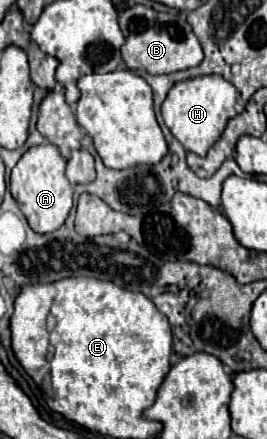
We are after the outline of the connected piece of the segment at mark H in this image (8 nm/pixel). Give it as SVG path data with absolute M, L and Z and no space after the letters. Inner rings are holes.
M198 76L192 80L176 82L164 104L162 104L162 118L172 136L188 150L198 156L204 156L208 148L220 140L220 134L226 128L226 122L237 115L236 88L226 82L222 76Z

